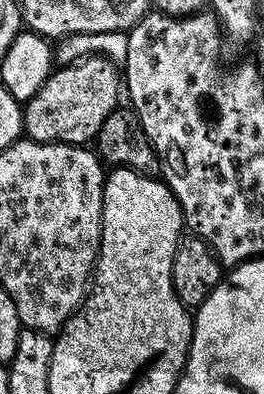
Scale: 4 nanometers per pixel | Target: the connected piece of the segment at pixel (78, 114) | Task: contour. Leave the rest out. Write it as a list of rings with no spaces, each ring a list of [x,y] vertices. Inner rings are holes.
[[[87,55],[82,59],[64,64],[63,69],[56,68],[50,76],[45,79],[43,86],[22,106],[23,110],[23,132],[32,141],[41,143],[61,143],[62,145],[86,146],[94,142],[101,131],[101,123],[109,119],[111,112],[120,104],[121,97],[121,73],[115,70],[116,62],[104,59],[99,55]]]

